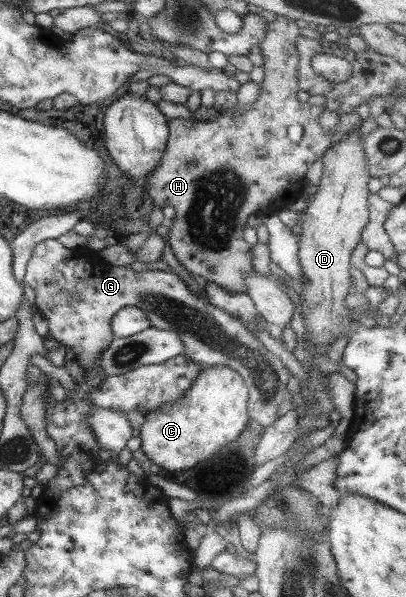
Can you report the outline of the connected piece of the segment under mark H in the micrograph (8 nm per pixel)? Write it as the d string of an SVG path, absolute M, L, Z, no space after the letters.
M278 16L274 22L268 22L266 38L259 44L263 55L263 67L265 78L259 85L260 94L258 99L245 107L244 113L239 114L239 111L234 107L232 110L220 112L220 115L213 120L197 121L193 119L184 118L167 118L169 127L169 138L167 141L167 148L164 152L161 162L158 167L151 173L148 179L144 180L144 185L141 186L142 191L148 193L151 203L154 203L158 208L174 207L176 215L171 222L169 222L168 243L174 251L176 258L180 261L182 266L188 272L206 283L214 283L226 291L242 293L246 292L246 277L248 275L258 275L254 270L252 262L252 244L246 243L242 233L248 226L246 221L250 215L255 214L256 211L274 211L274 199L284 195L300 195L302 185L298 185L304 176L307 176L307 171L312 163L316 163L318 159L322 159L325 151L337 141L343 140L345 135L354 128L360 127L364 122L355 111L339 114L338 123L335 128L325 130L319 122L320 116L325 112L325 106L312 106L300 104L296 98L296 93L301 90L299 85L299 51L296 48L296 39L299 37L298 31L300 28L296 25L295 20L284 16Z

